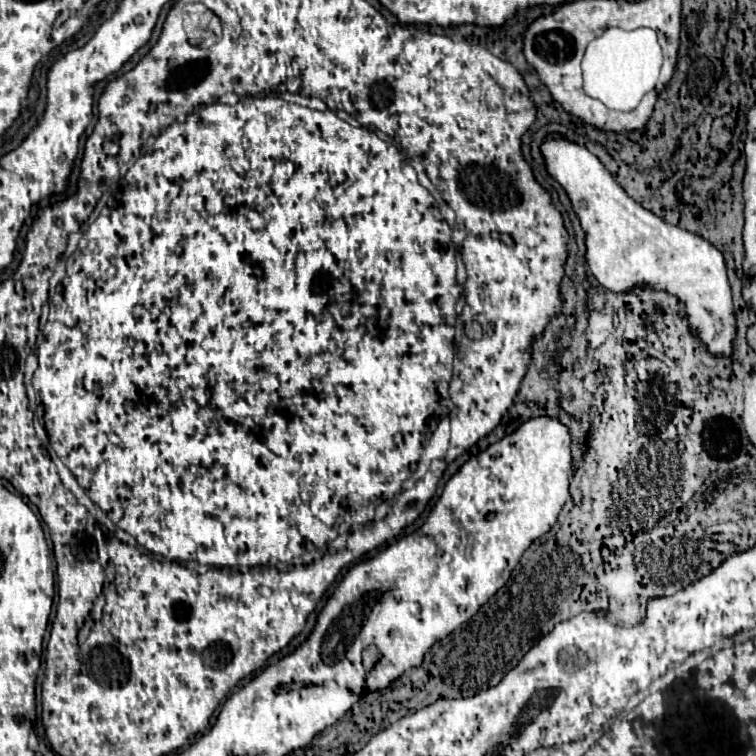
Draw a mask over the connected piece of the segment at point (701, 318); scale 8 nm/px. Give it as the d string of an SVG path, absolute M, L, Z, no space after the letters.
M553 132L539 150L545 160L545 170L561 184L573 204L585 232L585 260L599 284L613 292L649 286L675 294L685 302L689 324L705 342L707 350L711 354L731 354L735 316L723 254L701 236L671 226L633 202L585 146Z

